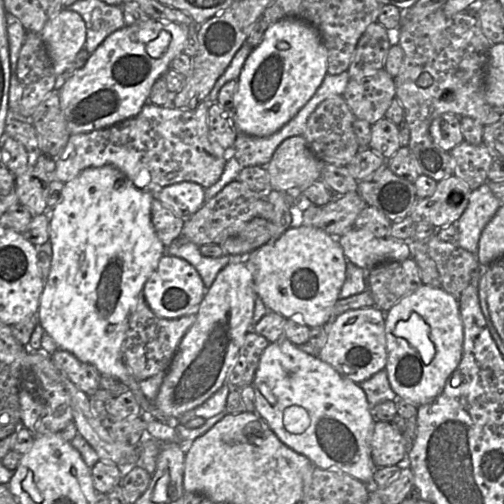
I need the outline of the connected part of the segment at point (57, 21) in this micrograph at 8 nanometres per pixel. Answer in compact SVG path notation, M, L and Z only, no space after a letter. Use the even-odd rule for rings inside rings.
M68 8L60 10L44 25L39 34L47 48L56 76L63 74L68 66L73 63L76 55L84 49L86 30L86 24L82 16Z

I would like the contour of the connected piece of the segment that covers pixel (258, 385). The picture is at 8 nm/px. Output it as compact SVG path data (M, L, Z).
M283 337L270 342L263 351L252 385L255 390L255 412L267 422L281 442L306 456L316 467L339 469L364 484L373 484L377 466L371 456L371 439L376 418L359 384Z

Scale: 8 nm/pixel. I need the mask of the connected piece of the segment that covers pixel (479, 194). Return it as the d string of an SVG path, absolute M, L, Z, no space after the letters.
M488 182L472 190L466 209L455 223L458 230L457 244L477 257L481 232L502 204Z

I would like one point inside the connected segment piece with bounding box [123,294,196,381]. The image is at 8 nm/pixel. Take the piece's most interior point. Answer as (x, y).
(151, 342)

